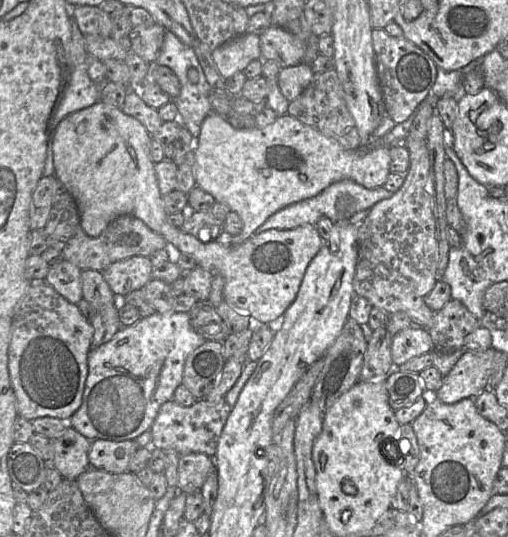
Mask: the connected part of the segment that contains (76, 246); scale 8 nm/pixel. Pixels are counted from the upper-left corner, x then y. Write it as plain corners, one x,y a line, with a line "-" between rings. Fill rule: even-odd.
59,181
48,222
42,229
48,247
58,250
63,260
74,264
81,271
96,270
102,272
114,262
132,256
149,257
155,251
169,246
161,235
151,230
142,220
130,215
122,215
113,220
99,236
88,236
81,226
74,198

